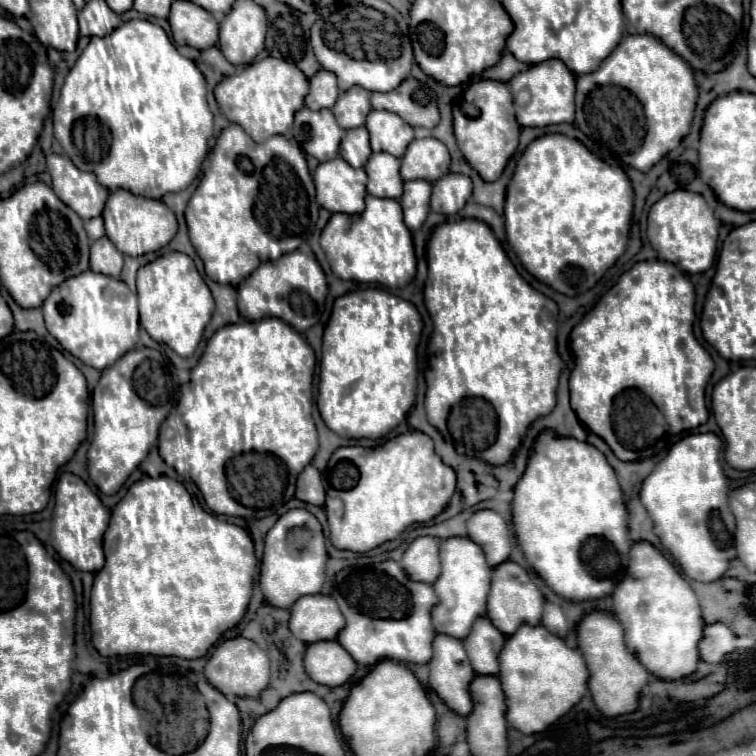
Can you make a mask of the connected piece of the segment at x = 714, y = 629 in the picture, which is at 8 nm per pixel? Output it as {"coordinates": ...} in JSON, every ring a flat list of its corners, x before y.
{"coordinates":[[714,622,704,628,704,636,698,642,700,658,708,664,718,664,726,654,730,654,734,646,734,632,724,622]]}

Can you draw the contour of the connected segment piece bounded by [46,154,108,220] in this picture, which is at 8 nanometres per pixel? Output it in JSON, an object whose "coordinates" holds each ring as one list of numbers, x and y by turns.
{"coordinates":[[50,154,46,158,52,176,52,188,82,220,100,216,108,198,108,190,94,182,92,174,78,170,68,156]]}

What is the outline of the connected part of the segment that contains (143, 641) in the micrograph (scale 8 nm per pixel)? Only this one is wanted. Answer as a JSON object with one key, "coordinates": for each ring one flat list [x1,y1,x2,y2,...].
{"coordinates":[[144,476,138,482,134,482,126,496,112,508,112,518,108,524,108,530,104,534,104,552,106,552,106,564,96,574,92,596,90,596,90,628,92,628,92,644,102,656,128,656,128,654,154,654,154,656,178,656,178,658,202,658,208,654,208,650,218,642,218,638,234,628,250,602,252,596,252,582,254,582,254,570,256,570,256,554,250,534,232,522,220,520,214,514,206,512,198,500,178,482,168,476,150,478]]}

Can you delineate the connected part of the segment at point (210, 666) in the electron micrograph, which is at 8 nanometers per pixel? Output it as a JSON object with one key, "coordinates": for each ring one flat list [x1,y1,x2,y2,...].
{"coordinates":[[238,636,232,640,224,640,216,646,204,668,204,674,208,682,226,696,258,696,268,686,270,662,268,654,260,650,252,640]]}

